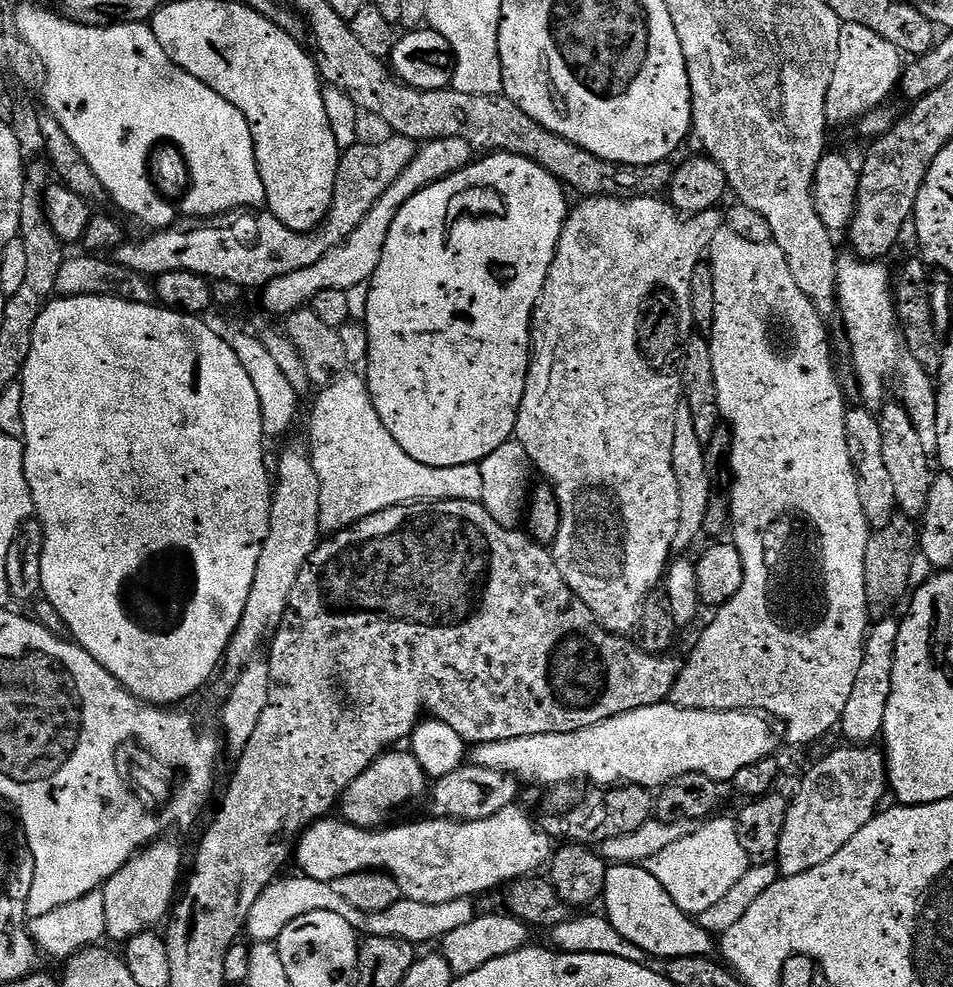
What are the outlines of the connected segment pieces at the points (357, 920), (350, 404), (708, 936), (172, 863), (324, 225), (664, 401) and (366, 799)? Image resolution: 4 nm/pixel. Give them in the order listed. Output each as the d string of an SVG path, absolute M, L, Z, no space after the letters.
M293 874L293 876L286 877L285 880L283 878L273 880L266 890L262 890L258 902L254 902L254 910L250 910L248 915L246 936L249 936L249 938L247 937L249 941L258 944L276 942L279 941L282 930L286 930L286 926L290 926L290 922L294 922L294 918L302 918L302 914L333 912L346 918L346 922L350 922L350 926L361 937L398 938L407 944L423 946L423 944L430 943L431 940L443 941L444 936L450 934L450 930L458 930L461 926L466 926L466 922L470 922L478 914L476 904L475 899L467 896L454 898L450 902L441 904L414 902L401 898L398 902L394 902L394 906L390 906L388 910L363 912L350 906L350 902L346 902L346 898L334 894L331 884L314 882L314 878L309 876Z
M345 374L336 377L331 384L319 389L320 397L316 400L316 405L312 408L312 448L310 447L310 455L312 457L312 465L318 474L318 482L320 483L320 531L324 534L335 534L343 532L344 529L352 524L357 524L362 518L366 518L370 514L378 514L387 508L393 508L399 504L415 504L421 500L475 500L479 501L482 494L481 474L479 464L467 464L466 466L446 466L445 468L435 468L434 466L422 466L422 462L414 462L414 458L410 458L410 454L406 454L406 450L402 450L402 446L398 446L398 442L394 442L394 434L390 434L390 430L386 430L386 426L382 426L382 418L378 418L378 410L374 410L374 402L372 395L368 393L368 381L363 375L352 376L353 374Z
M612 864L606 874L606 886L602 897L603 911L608 920L638 950L649 957L664 956L665 961L687 956L711 957L714 952L714 936L699 924L689 913L683 912L662 890L662 882L639 864Z
M157 838L141 848L118 870L118 874L114 874L104 883L102 891L106 902L106 930L109 941L126 942L140 932L155 929L157 927L155 924L160 919L161 923L171 913L182 884L186 856L184 860L183 850L168 839Z
M389 135L389 140L380 140L377 144L364 144L358 142L353 148L343 149L340 165L338 166L338 178L334 186L334 198L330 202L330 210L326 218L312 232L295 232L284 228L278 218L264 210L253 220L240 220L237 224L220 224L217 228L192 228L189 232L179 232L179 227L173 226L163 230L153 231L144 241L136 240L125 242L121 248L117 248L114 259L117 264L126 266L135 272L142 272L149 278L155 278L166 274L170 270L186 270L199 276L208 277L209 281L225 280L234 282L242 290L248 288L263 289L274 278L282 278L282 274L294 274L294 270L306 270L306 266L314 266L318 258L322 258L334 246L346 242L346 238L361 222L370 214L370 206L386 194L386 189L398 178L402 172L416 157L417 141L405 136Z
M699 154L693 160L688 160L685 164L676 164L672 180L669 182L666 189L666 196L672 199L672 204L680 212L685 212L686 215L692 216L689 220L683 220L666 201L660 200L664 198L653 198L651 196L639 196L637 200L612 200L608 196L593 196L591 198L584 198L579 201L580 205L573 207L568 213L567 220L563 221L560 229L560 242L556 247L552 257L552 266L550 268L550 274L546 278L546 286L538 302L536 303L536 309L532 312L532 358L528 361L528 377L526 378L526 390L524 391L524 397L522 398L522 406L520 407L520 413L518 414L518 422L516 423L516 430L514 433L515 439L520 441L521 446L526 450L531 467L536 468L545 476L547 483L550 485L553 494L556 496L556 501L560 507L560 525L558 526L558 534L556 535L556 541L550 546L550 551L553 558L556 560L558 570L562 574L562 578L570 586L570 590L574 590L574 594L578 594L578 598L582 598L582 602L586 602L586 606L590 606L590 610L594 614L594 618L601 626L608 632L615 632L617 634L628 634L635 629L638 622L638 610L642 606L642 602L649 596L651 592L657 591L658 585L665 579L666 569L670 563L670 557L673 555L672 544L677 548L677 553L684 554L688 547L696 540L696 535L699 537L704 530L704 523L706 522L706 510L710 506L710 498L714 493L714 487L712 487L712 480L710 475L710 469L706 464L706 458L704 457L705 445L698 438L698 433L694 430L694 414L690 414L690 406L682 402L682 385L680 380L668 380L668 376L652 376L652 372L648 372L648 368L644 368L644 364L640 364L640 356L636 356L636 308L640 308L640 300L644 300L644 292L648 292L648 288L652 288L652 284L668 284L668 288L672 288L672 292L676 292L676 304L680 304L680 308L690 308L690 278L694 278L694 266L698 266L702 263L702 257L707 253L708 247L712 245L712 239L714 234L718 234L718 230L725 227L726 216L723 211L715 212L712 207L723 198L724 195L729 195L730 189L728 187L728 179L726 174L722 170L722 166L718 166L718 162L711 160L706 154Z
M400 750L385 751L364 773L358 778L354 778L352 785L344 791L342 797L344 812L342 812L342 816L349 824L369 830L379 829L385 823L383 820L395 808L400 808L403 804L418 799L423 792L425 795L430 780L429 777L425 776L422 766L418 766L418 762L413 758L411 751L396 751Z

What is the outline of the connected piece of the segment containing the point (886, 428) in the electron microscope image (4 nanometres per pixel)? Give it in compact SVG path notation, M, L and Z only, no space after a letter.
M885 403L884 409L878 412L882 438L882 458L886 462L886 470L890 478L894 478L894 494L897 509L909 518L921 515L928 501L928 488L933 481L933 475L928 474L928 452L926 442L920 436L920 430L914 426L912 414L903 403Z

